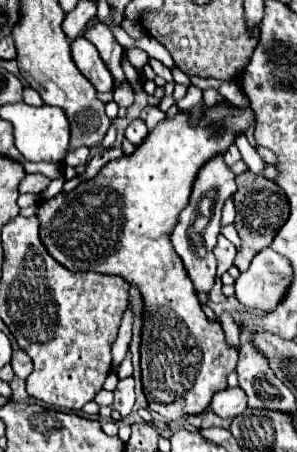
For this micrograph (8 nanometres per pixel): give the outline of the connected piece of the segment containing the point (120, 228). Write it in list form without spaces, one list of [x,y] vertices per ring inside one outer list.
[[[219,104],[207,108],[197,126],[189,124],[189,116],[179,112],[175,118],[165,118],[131,156],[123,156],[105,164],[99,174],[73,192],[57,194],[55,198],[41,200],[37,206],[39,238],[47,252],[71,272],[97,272],[115,274],[137,286],[143,298],[143,328],[141,328],[141,382],[149,402],[149,410],[161,414],[167,422],[179,420],[189,414],[201,414],[209,408],[215,392],[227,388],[227,374],[235,370],[237,350],[229,348],[219,322],[209,322],[199,306],[195,288],[179,254],[171,248],[171,228],[179,212],[187,206],[195,172],[209,158],[223,154],[239,132],[245,132],[253,122],[251,108],[235,108]]]

